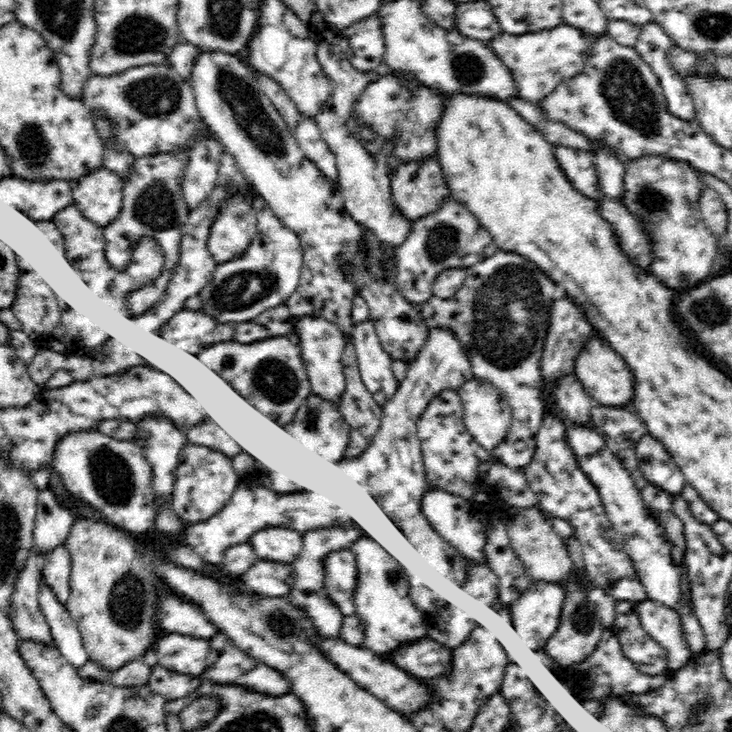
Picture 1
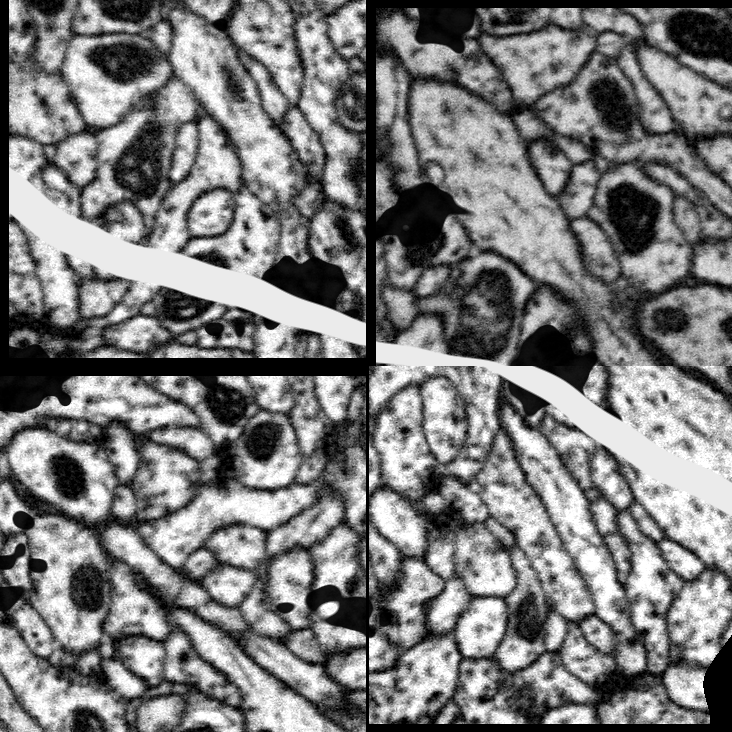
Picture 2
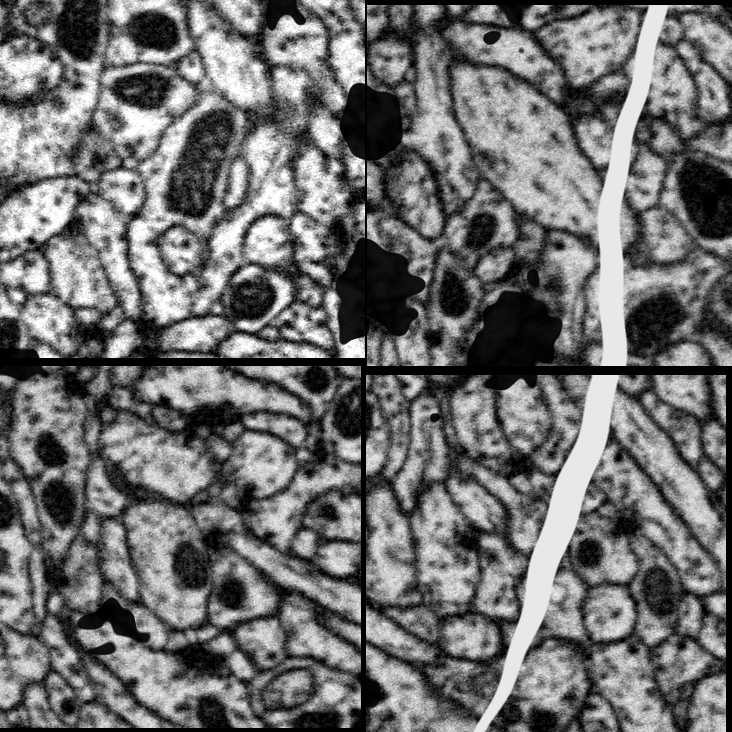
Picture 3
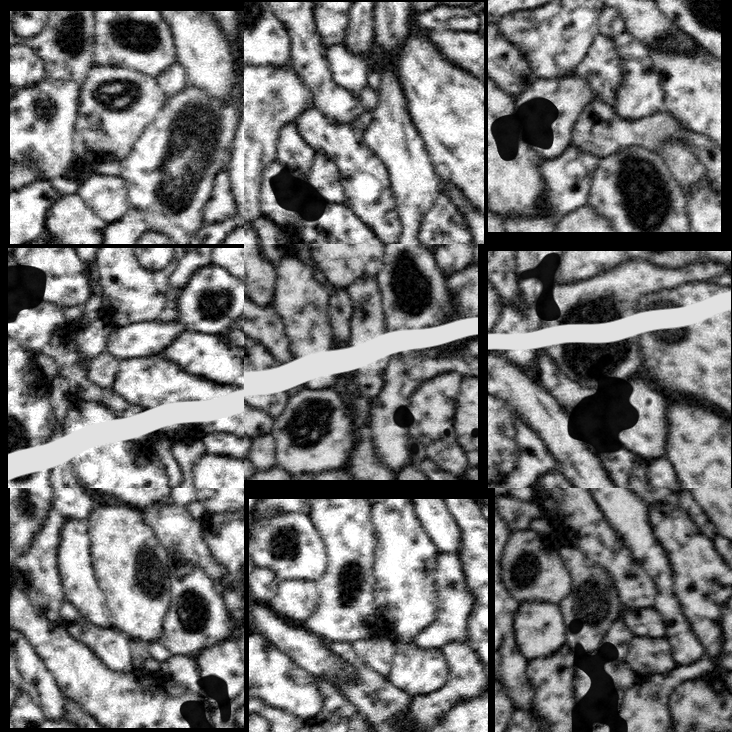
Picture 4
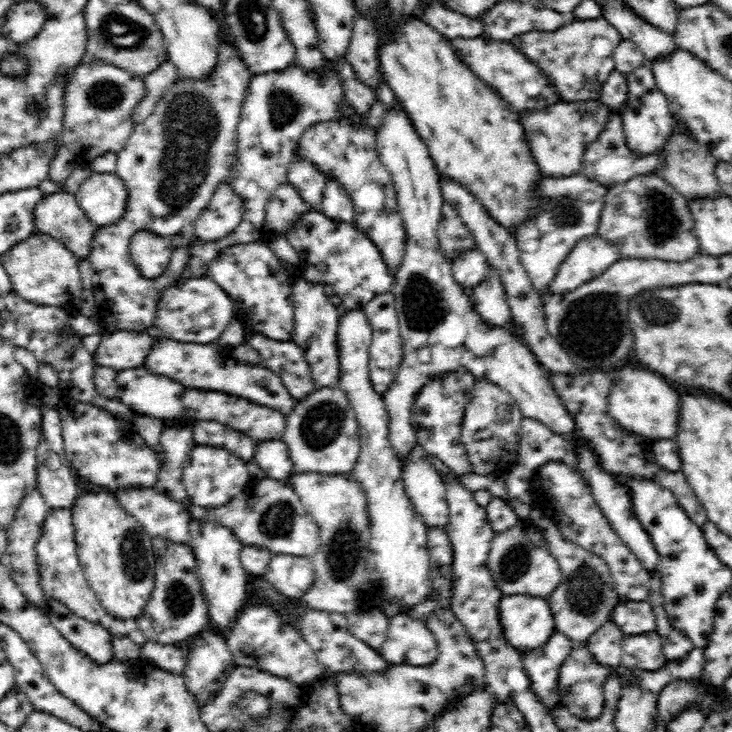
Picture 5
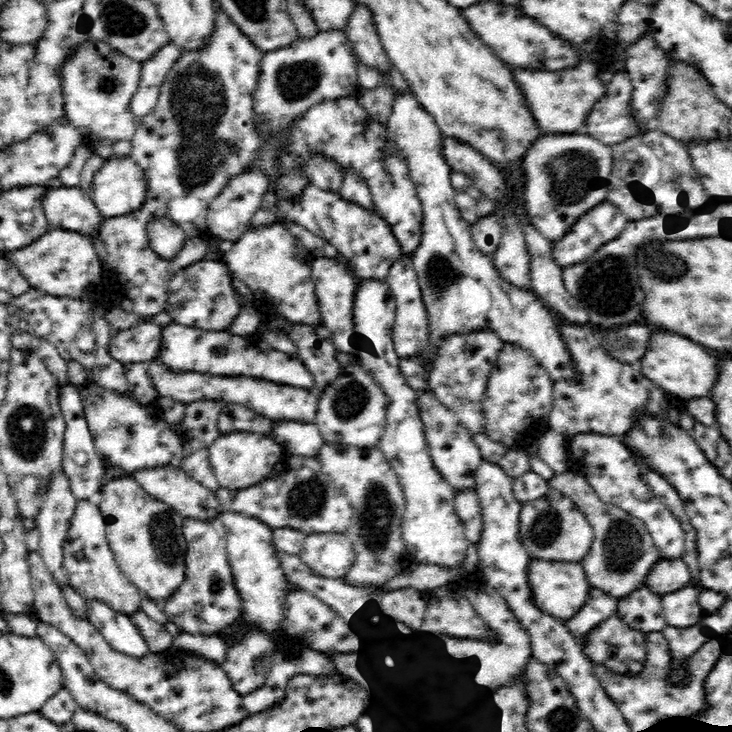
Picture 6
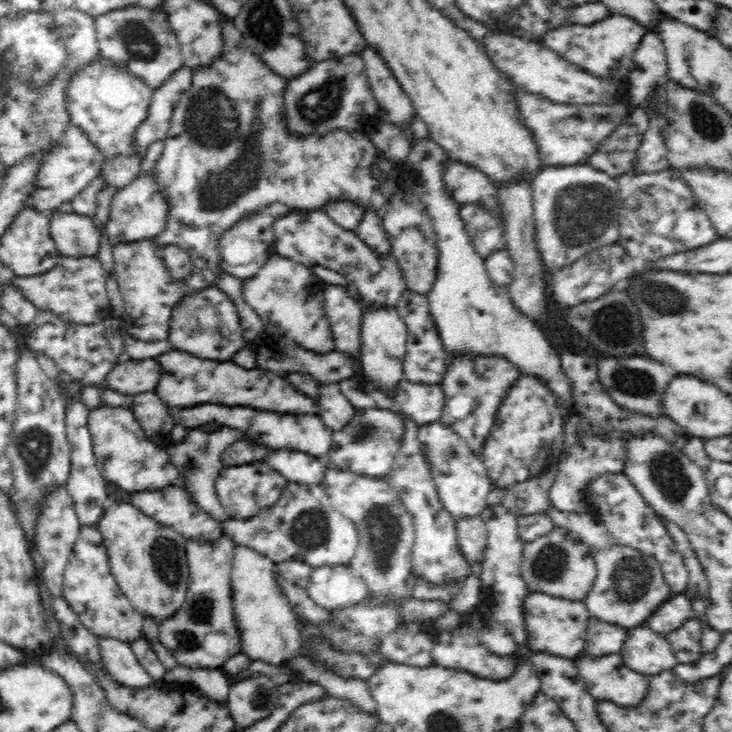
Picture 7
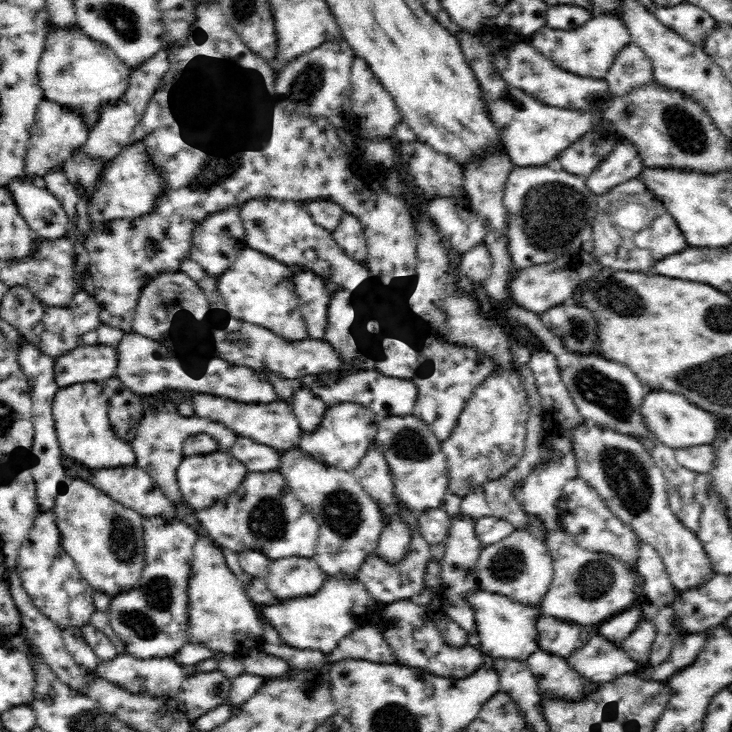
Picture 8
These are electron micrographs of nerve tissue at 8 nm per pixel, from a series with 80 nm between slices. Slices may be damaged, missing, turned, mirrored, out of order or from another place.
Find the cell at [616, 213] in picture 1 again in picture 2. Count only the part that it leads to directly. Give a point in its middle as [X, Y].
[597, 253]

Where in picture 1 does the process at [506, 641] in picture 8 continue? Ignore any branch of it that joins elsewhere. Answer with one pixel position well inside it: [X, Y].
[537, 615]

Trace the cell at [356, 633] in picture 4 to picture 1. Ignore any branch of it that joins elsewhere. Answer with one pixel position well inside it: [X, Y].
[340, 575]

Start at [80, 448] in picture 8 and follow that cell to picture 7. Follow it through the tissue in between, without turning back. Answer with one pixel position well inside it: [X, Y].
[130, 461]

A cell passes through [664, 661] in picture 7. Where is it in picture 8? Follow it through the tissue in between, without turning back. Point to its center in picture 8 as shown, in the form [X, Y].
[599, 661]

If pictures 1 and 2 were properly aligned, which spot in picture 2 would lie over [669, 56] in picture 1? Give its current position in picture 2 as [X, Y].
[652, 66]

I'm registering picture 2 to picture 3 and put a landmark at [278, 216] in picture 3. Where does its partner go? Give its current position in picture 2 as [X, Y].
[226, 197]

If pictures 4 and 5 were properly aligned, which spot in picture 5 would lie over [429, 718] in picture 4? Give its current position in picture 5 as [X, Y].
[421, 691]

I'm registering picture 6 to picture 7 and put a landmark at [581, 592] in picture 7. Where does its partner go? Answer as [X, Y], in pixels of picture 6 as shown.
[575, 557]

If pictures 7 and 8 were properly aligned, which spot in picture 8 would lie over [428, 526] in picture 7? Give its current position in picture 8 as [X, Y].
[389, 521]

